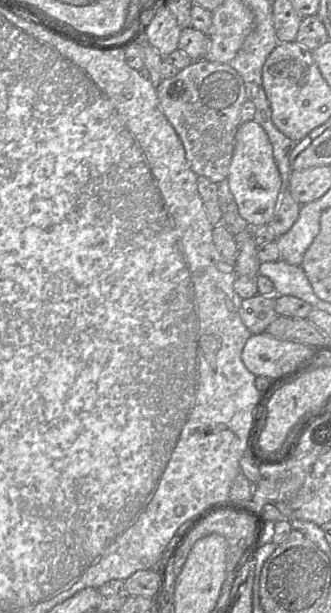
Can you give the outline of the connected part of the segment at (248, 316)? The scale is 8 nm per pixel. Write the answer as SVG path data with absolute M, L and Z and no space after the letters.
M256 294L242 300L240 317L251 334L264 333L269 323L277 316L275 312L276 296L283 295Z

